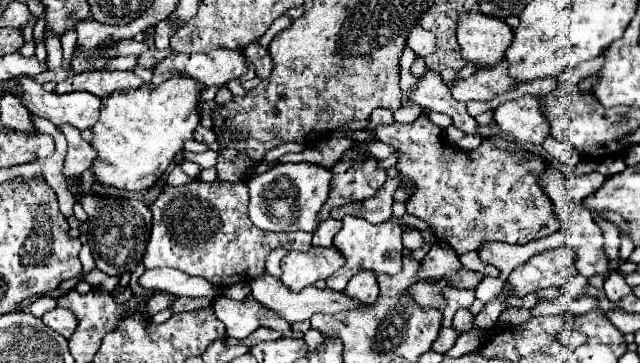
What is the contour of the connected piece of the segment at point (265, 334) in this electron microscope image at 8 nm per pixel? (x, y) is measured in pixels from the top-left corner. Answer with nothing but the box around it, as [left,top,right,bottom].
[226,327,282,347]

